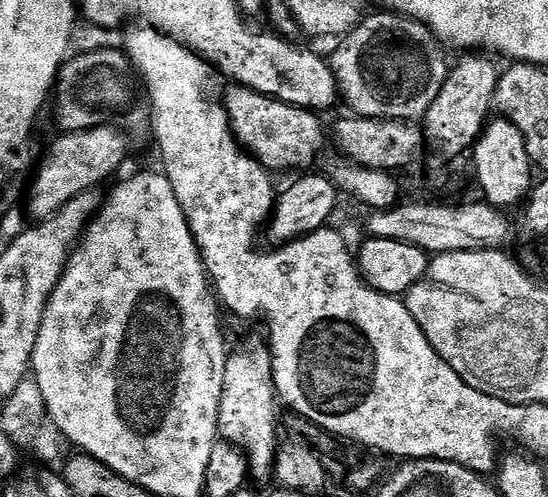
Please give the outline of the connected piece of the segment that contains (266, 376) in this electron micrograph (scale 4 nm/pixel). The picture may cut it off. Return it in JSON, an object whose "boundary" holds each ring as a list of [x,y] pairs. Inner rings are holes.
{"boundary":[[[254,335],[246,338],[229,354],[222,379],[222,403],[218,403],[219,436],[243,450],[248,458],[248,471],[252,481],[264,481],[273,476],[278,452],[278,394],[273,378],[272,351],[269,342],[262,335],[261,337]]]}

